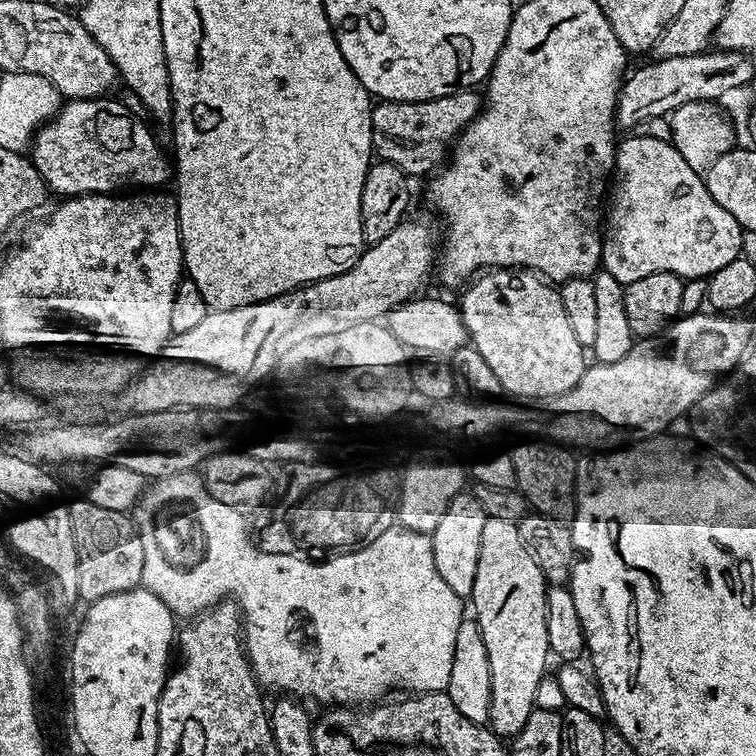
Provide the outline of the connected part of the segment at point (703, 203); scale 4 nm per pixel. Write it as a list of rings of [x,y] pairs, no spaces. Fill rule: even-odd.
[[[632,134],[629,136],[632,136],[629,140],[621,139],[619,141],[616,150],[614,183],[610,188],[610,203],[606,208],[606,223],[602,228],[604,233],[604,245],[602,246],[602,258],[600,259],[600,263],[603,271],[614,274],[614,278],[618,278],[618,282],[625,286],[630,282],[638,282],[638,278],[647,278],[650,274],[662,274],[663,272],[674,274],[683,281],[694,279],[703,280],[712,276],[718,270],[722,270],[722,266],[727,266],[730,262],[741,259],[746,233],[734,218],[734,214],[730,214],[730,210],[722,210],[722,206],[718,206],[718,202],[714,202],[705,177],[692,169],[690,162],[686,162],[686,158],[682,158],[682,154],[678,154],[678,150],[671,142],[639,134]]]

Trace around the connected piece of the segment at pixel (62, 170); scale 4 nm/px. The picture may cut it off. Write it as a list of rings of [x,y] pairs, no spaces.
[[[112,98],[69,99],[32,137],[32,165],[45,185],[57,192],[57,197],[152,190],[164,186],[167,180],[169,183],[170,160],[164,157],[153,129],[147,123],[144,125],[126,105],[108,99]]]

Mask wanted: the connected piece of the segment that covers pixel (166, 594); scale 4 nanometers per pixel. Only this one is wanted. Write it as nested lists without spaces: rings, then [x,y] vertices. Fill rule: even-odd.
[[[193,470],[190,472],[179,472],[178,474],[174,474],[173,476],[162,476],[159,477],[159,479],[157,479],[153,484],[156,485],[154,485],[153,488],[151,485],[151,487],[149,487],[147,491],[145,491],[144,495],[140,497],[140,501],[138,501],[138,503],[132,507],[130,515],[134,527],[137,528],[138,525],[142,524],[142,528],[144,528],[144,530],[148,530],[148,534],[146,534],[146,536],[150,536],[150,516],[158,516],[158,513],[161,511],[160,507],[162,507],[163,504],[192,504],[193,510],[191,509],[191,511],[194,513],[194,519],[198,525],[199,535],[203,536],[204,538],[204,544],[210,544],[212,548],[214,548],[214,546],[224,546],[224,572],[228,570],[228,574],[224,574],[224,576],[220,574],[220,580],[218,580],[218,578],[216,578],[216,574],[214,574],[214,572],[216,572],[216,566],[214,566],[214,564],[210,562],[212,558],[210,558],[210,556],[204,556],[206,557],[206,562],[208,562],[208,564],[206,564],[206,574],[194,574],[194,576],[188,576],[186,580],[182,580],[182,584],[186,584],[186,586],[154,586],[154,591],[152,592],[158,598],[162,598],[162,602],[166,602],[166,606],[171,610],[173,617],[176,618],[180,618],[180,616],[188,616],[184,618],[195,618],[199,616],[201,612],[207,612],[208,609],[215,608],[217,604],[227,601],[229,598],[234,598],[235,603],[238,605],[242,613],[242,635],[244,637],[244,650],[248,653],[248,661],[252,663],[252,667],[256,673],[257,681],[259,681],[259,683],[263,685],[265,689],[281,688],[281,690],[284,691],[281,693],[284,694],[295,694],[297,697],[300,698],[305,698],[304,696],[313,696],[313,698],[316,700],[332,700],[328,702],[335,702],[337,705],[340,706],[356,706],[359,705],[359,700],[368,700],[364,702],[379,701],[381,698],[387,697],[384,695],[386,695],[387,692],[391,690],[391,688],[409,688],[409,693],[412,694],[423,694],[425,692],[442,692],[447,689],[448,683],[450,682],[450,666],[454,666],[454,637],[458,634],[458,626],[463,622],[463,620],[466,619],[466,612],[464,612],[465,601],[458,594],[454,594],[454,590],[450,590],[450,586],[446,586],[446,582],[444,581],[444,579],[442,579],[442,574],[438,574],[438,566],[434,566],[434,550],[432,549],[431,535],[425,534],[423,532],[412,532],[409,530],[409,528],[394,526],[390,530],[386,530],[386,534],[382,534],[382,538],[374,538],[374,542],[370,542],[364,548],[358,548],[350,552],[342,552],[333,555],[331,558],[321,559],[324,560],[321,562],[321,564],[311,564],[311,559],[302,556],[291,556],[290,554],[270,554],[266,550],[262,550],[259,546],[259,543],[257,543],[257,541],[254,539],[253,533],[252,536],[250,533],[248,533],[248,524],[246,521],[244,521],[245,513],[239,508],[228,506],[223,502],[218,502],[218,500],[210,494],[209,490],[204,485],[203,475],[201,475],[199,471]],[[292,644],[294,647],[297,648],[298,651],[301,652],[302,655],[308,656],[308,660],[292,660]]]

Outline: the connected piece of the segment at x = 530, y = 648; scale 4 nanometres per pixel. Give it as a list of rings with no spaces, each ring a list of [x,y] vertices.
[[[488,518],[486,526],[482,526],[478,574],[474,574],[470,604],[476,607],[474,618],[482,630],[482,638],[486,638],[486,654],[490,654],[488,724],[501,738],[515,738],[536,707],[534,694],[550,661],[546,638],[548,590],[538,562],[530,558],[530,550],[522,542],[519,523]]]

